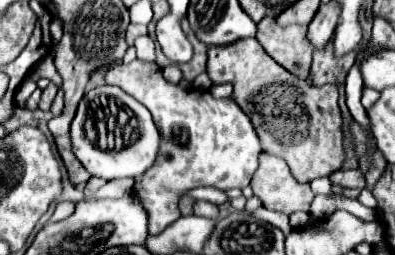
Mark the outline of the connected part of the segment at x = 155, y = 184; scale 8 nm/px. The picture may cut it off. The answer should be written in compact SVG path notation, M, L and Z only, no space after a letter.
M133 60L131 64L115 64L107 70L107 84L115 84L123 88L127 94L131 94L135 100L139 100L143 106L149 108L153 114L155 126L161 132L161 148L159 156L155 160L155 166L147 170L143 176L135 178L133 192L139 196L141 204L149 212L149 234L159 234L163 232L171 222L175 222L181 214L177 208L179 196L187 190L193 190L197 186L213 186L219 190L229 190L229 188L245 188L251 180L251 176L257 170L257 156L261 154L261 142L255 132L255 126L251 118L241 110L241 106L235 102L233 96L229 98L213 98L209 90L185 90L181 86L169 84L161 68L153 62L141 62Z

